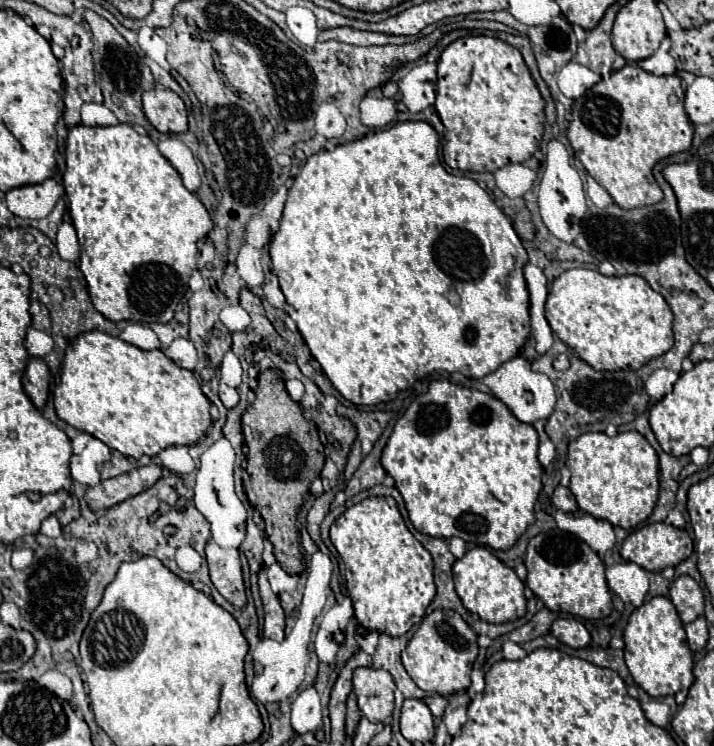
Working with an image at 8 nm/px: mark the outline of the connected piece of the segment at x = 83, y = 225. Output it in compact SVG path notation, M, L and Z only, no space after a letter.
M78 124L72 126L68 130L66 140L66 172L62 176L64 182L64 190L68 196L68 208L70 208L70 216L72 216L72 224L78 232L78 240L80 240L80 248L82 248L82 256L80 256L80 270L88 282L88 292L90 298L96 306L96 310L100 314L104 314L108 320L112 322L120 322L120 320L130 320L130 322L170 322L174 316L176 306L180 304L180 300L186 296L188 292L188 280L190 274L196 270L196 262L198 262L198 240L206 238L206 234L212 230L212 220L208 210L204 208L204 204L198 200L198 196L194 192L190 192L184 184L180 174L172 168L172 164L160 154L158 146L148 138L138 134L130 124L116 124L116 126L84 126Z

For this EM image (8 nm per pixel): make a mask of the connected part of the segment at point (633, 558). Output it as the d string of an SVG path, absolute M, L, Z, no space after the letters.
M654 522L632 532L624 540L620 554L644 570L662 572L666 566L676 566L692 554L692 540L680 528Z

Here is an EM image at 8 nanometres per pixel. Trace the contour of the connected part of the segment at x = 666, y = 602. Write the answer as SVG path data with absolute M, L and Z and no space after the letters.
M654 596L636 608L624 630L624 658L634 682L644 688L652 698L670 696L678 690L688 690L694 682L692 652L686 642L684 626L668 596Z

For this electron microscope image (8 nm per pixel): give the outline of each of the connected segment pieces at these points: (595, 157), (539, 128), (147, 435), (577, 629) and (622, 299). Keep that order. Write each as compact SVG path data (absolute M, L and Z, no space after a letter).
M638 64L624 66L622 70L612 72L608 78L590 88L580 100L576 100L572 104L572 122L568 126L568 140L574 148L574 154L584 164L586 172L610 192L614 204L618 204L624 210L656 204L664 198L658 182L654 180L652 168L662 158L686 152L692 144L692 136L694 124L690 122L684 110L682 78L676 74L656 76L642 70Z
M466 36L454 40L438 62L436 82L436 112L446 126L444 136L444 162L454 170L470 172L496 172L506 164L528 160L540 146L544 134L544 108L546 102L530 76L522 54L492 36Z
M90 330L90 332L84 332L84 334L80 334L80 336L76 336L76 338L70 342L70 346L66 348L66 356L64 356L64 362L62 362L60 380L54 390L54 406L58 418L62 418L64 422L68 422L68 424L74 426L76 430L88 432L88 434L92 434L94 438L102 440L110 450L118 450L118 452L122 452L124 456L130 456L130 458L136 458L136 460L138 460L140 456L150 456L150 458L152 458L152 456L160 454L166 446L192 446L194 442L198 442L198 440L206 434L206 430L208 430L210 424L212 424L212 420L210 420L210 400L202 394L200 382L196 380L194 372L176 366L170 358L164 356L162 350L150 350L150 352L146 352L146 350L140 350L140 348L136 348L136 346L132 346L132 344L128 344L128 342L124 342L124 340L120 340L120 338L114 338L114 336L110 336L110 334L104 334L104 332L100 332L100 330Z
M556 618L552 622L552 634L570 648L584 648L590 644L590 634L576 618Z
M578 268L578 270L566 270L562 272L550 286L550 292L548 292L548 298L546 298L546 320L550 324L550 328L554 330L554 334L564 342L568 344L584 362L588 362L592 368L596 370L638 370L640 366L644 366L648 360L656 358L656 356L662 356L664 352L668 352L672 348L672 310L670 306L666 304L666 300L654 292L650 288L650 284L642 278L642 276L604 276L596 270L586 270L586 268Z

